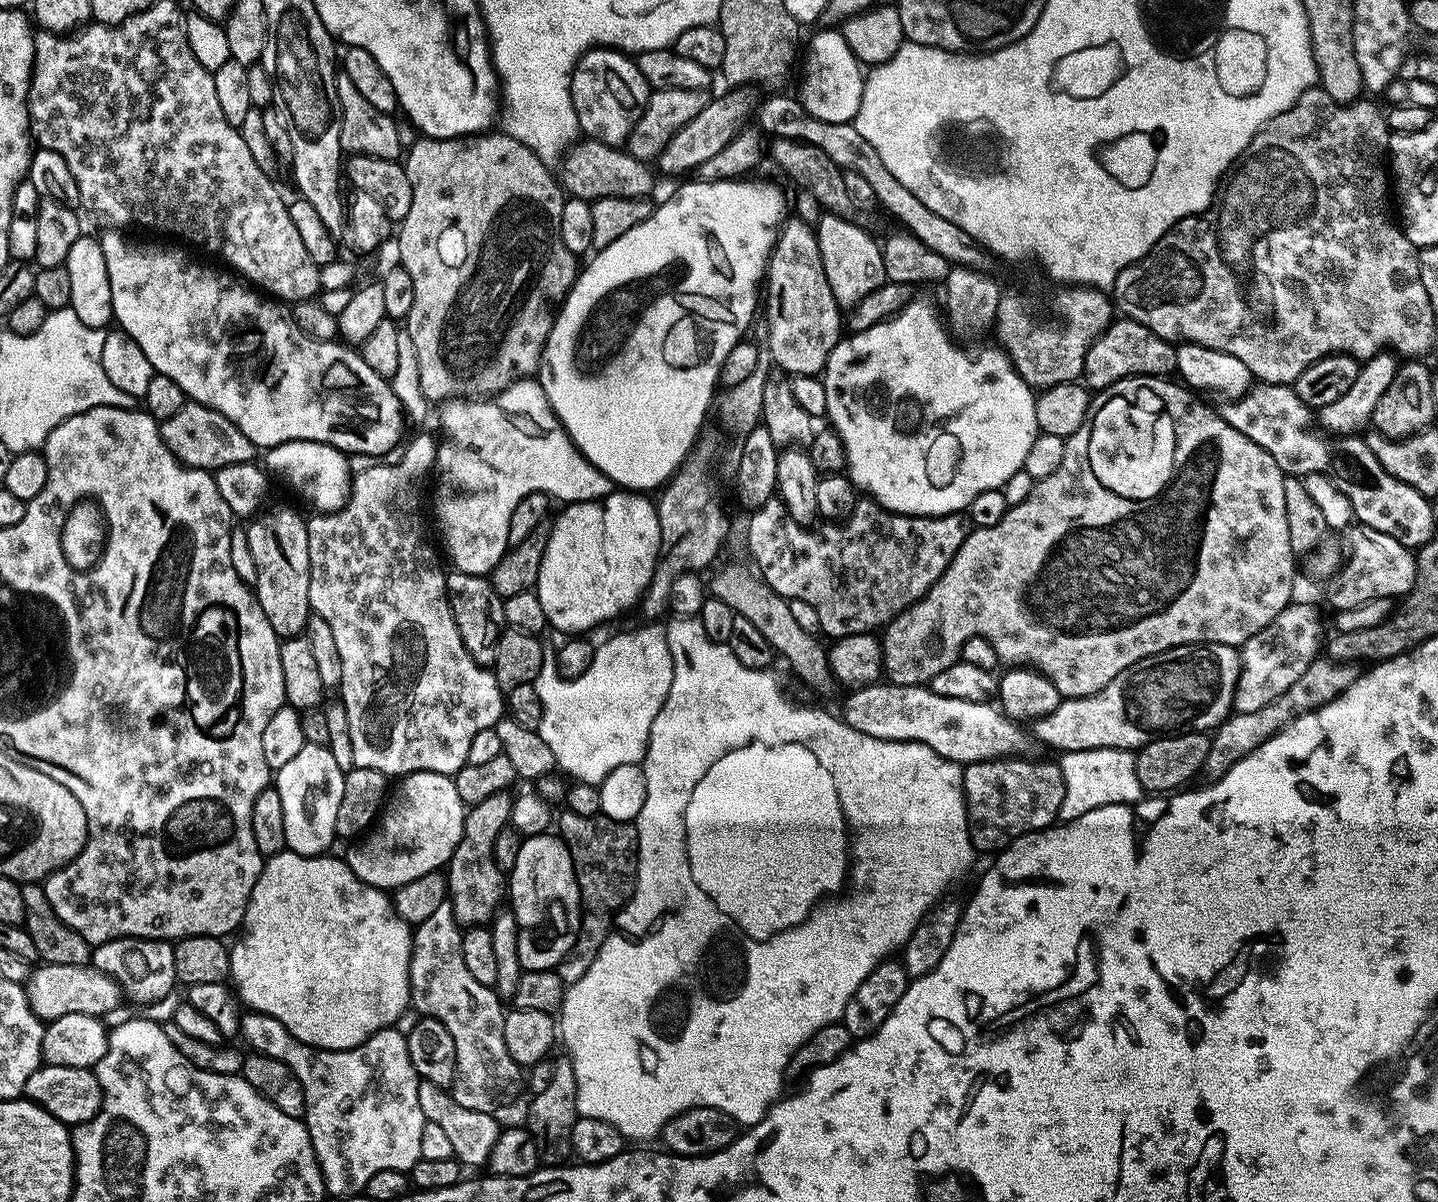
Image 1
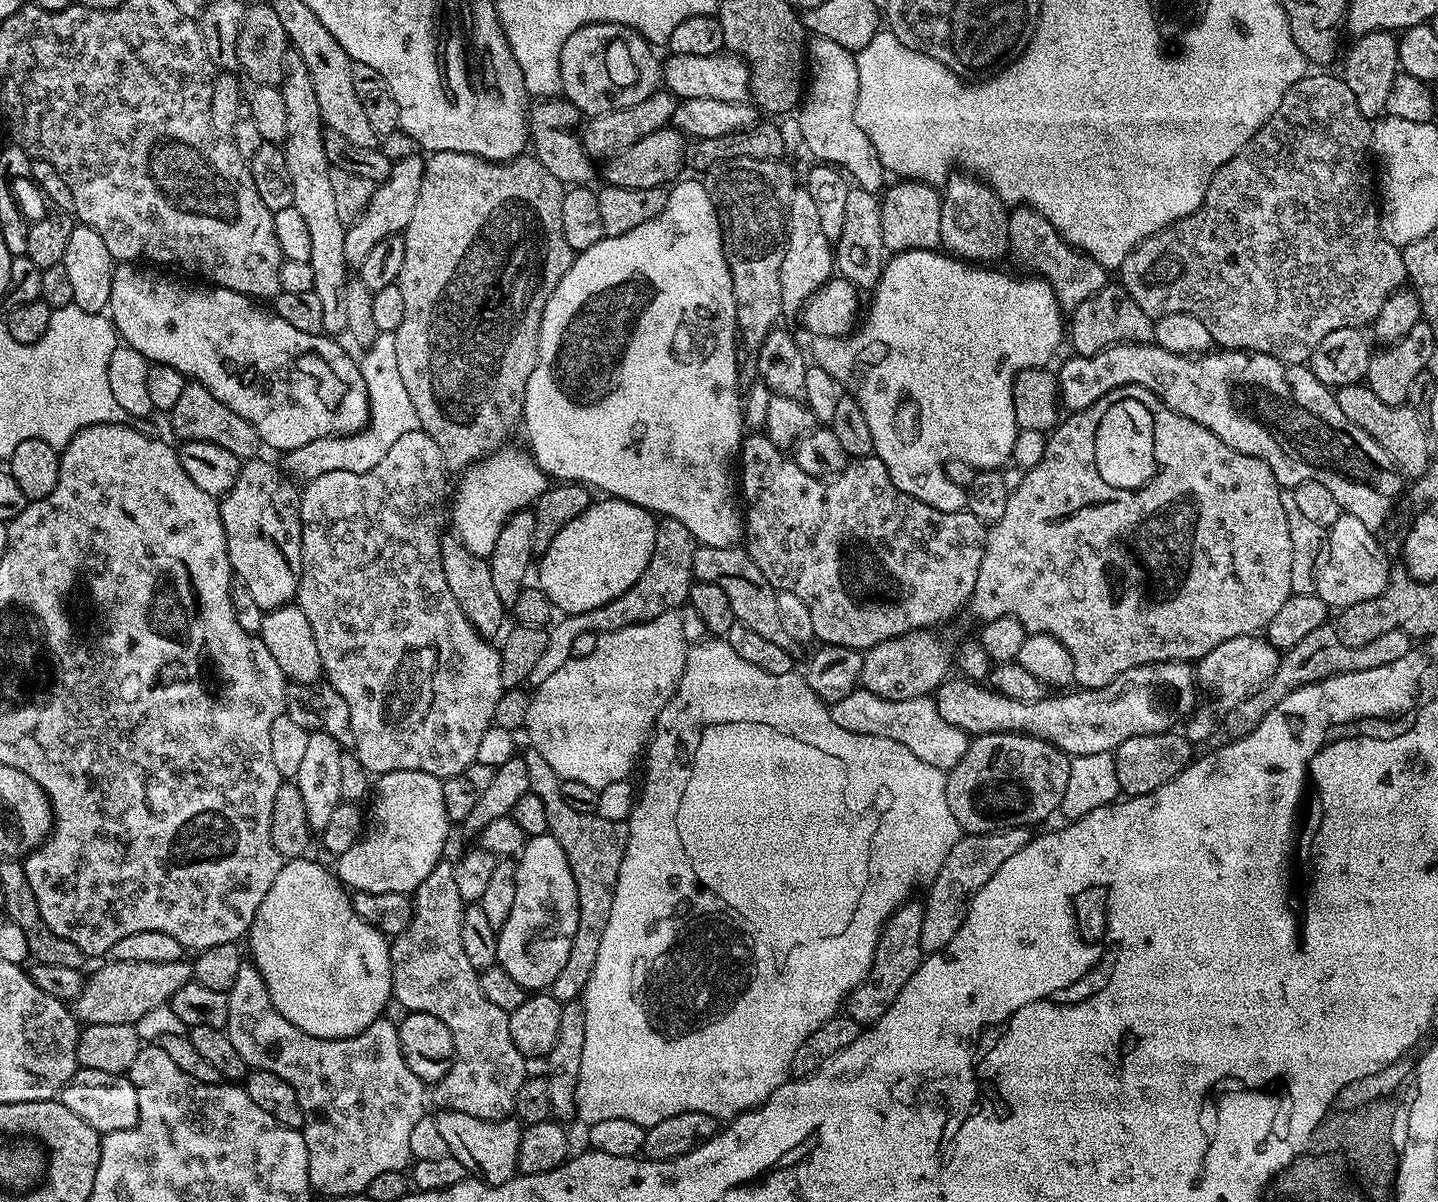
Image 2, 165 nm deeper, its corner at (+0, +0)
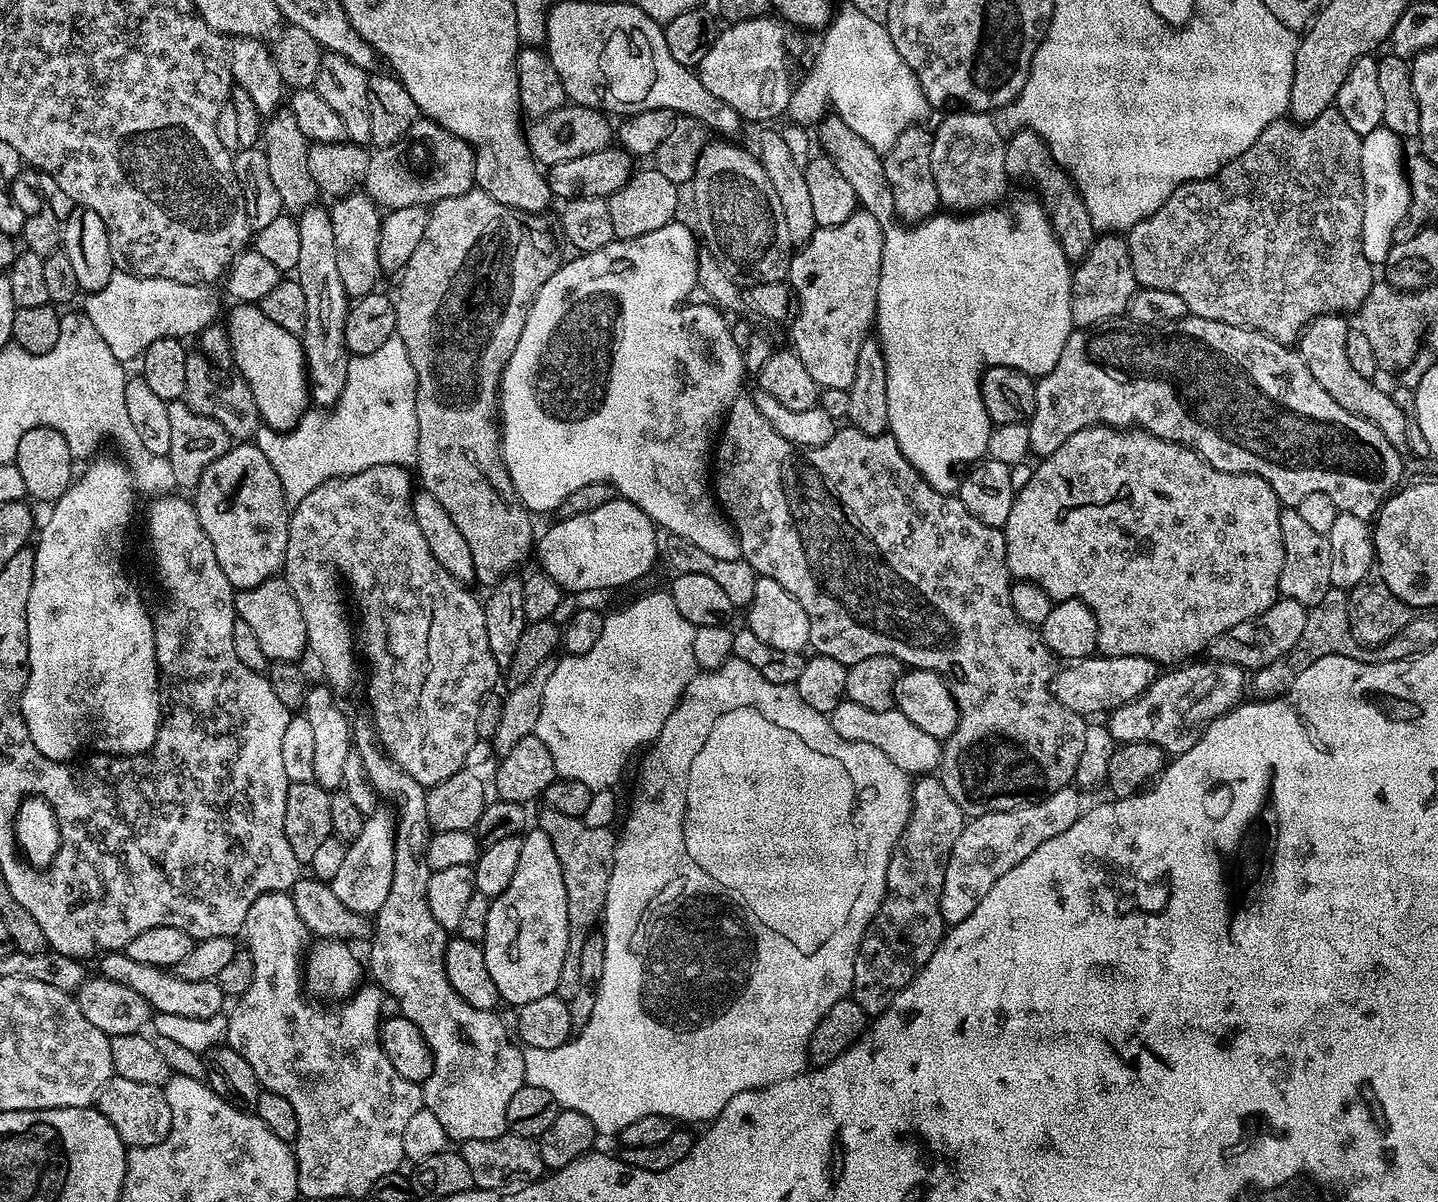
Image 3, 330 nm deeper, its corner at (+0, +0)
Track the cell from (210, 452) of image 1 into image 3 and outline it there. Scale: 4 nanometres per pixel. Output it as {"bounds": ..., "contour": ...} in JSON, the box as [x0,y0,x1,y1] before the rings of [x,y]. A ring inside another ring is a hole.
{"bounds":[183,327,262,441],"contour":[[[227,327],[207,328],[195,337],[194,344],[196,344],[196,349],[193,347],[186,358],[186,390],[183,403],[188,404],[190,410],[194,410],[206,418],[214,418],[214,422],[218,422],[218,426],[222,426],[222,430],[226,430],[233,441],[251,441],[262,426],[260,411],[258,410],[258,402],[254,402],[254,394],[250,394],[250,386],[241,378],[236,363],[232,360],[232,347]]]}

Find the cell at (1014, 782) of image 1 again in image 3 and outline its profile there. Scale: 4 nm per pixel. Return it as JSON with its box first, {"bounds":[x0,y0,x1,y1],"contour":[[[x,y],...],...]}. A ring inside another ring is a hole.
{"bounds":[714,394,1086,817],"contour":[[[741,394],[730,406],[714,448],[714,495],[724,515],[732,523],[732,529],[736,531],[742,559],[755,570],[757,576],[774,578],[774,582],[778,582],[778,586],[782,586],[782,590],[786,590],[786,594],[794,597],[798,606],[806,610],[806,618],[810,622],[808,643],[813,653],[838,658],[838,662],[847,665],[857,664],[862,662],[862,658],[871,656],[892,656],[909,669],[925,668],[936,672],[945,680],[958,706],[960,717],[956,732],[943,741],[938,775],[942,786],[946,786],[946,794],[950,794],[950,798],[958,802],[965,817],[994,814],[998,810],[1014,810],[1023,804],[1046,798],[1075,781],[1086,720],[1058,702],[1058,698],[1052,693],[1052,682],[1058,671],[1057,657],[1044,645],[1039,631],[1033,625],[1022,622],[1022,618],[1018,618],[1018,614],[1014,614],[1010,606],[1012,584],[1006,566],[1003,531],[986,526],[986,522],[978,522],[978,518],[974,518],[974,514],[970,514],[970,510],[962,506],[959,495],[934,490],[934,486],[930,486],[926,478],[922,478],[922,474],[918,474],[918,470],[910,466],[891,434],[862,434],[862,430],[857,428],[840,426],[837,427],[834,438],[826,442],[826,446],[800,448],[794,442],[786,442],[786,438],[782,438],[782,434],[778,434],[774,426],[766,422],[766,418],[762,418],[751,395]]]}

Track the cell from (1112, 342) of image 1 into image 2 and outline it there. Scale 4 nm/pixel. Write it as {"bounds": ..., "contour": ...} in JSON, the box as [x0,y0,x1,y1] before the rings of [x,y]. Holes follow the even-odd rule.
{"bounds":[1066,282,1153,356],"contour":[[[1109,282],[1105,288],[1071,309],[1066,336],[1072,340],[1071,351],[1077,356],[1093,356],[1115,344],[1151,344],[1153,317],[1148,316],[1119,282]]]}

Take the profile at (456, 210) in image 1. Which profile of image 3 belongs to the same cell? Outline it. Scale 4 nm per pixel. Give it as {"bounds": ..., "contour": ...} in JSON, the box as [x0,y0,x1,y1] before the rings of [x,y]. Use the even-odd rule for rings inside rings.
{"bounds":[394,186,562,586],"contour":[[[473,186],[468,192],[458,194],[457,197],[448,197],[431,205],[432,217],[426,226],[426,234],[422,234],[422,242],[414,249],[410,262],[404,267],[399,277],[400,289],[394,292],[396,302],[396,335],[406,342],[406,354],[410,354],[410,362],[414,366],[416,375],[416,409],[418,410],[418,454],[415,467],[420,468],[418,480],[422,483],[423,491],[434,494],[438,502],[442,502],[446,514],[458,525],[458,530],[470,545],[470,554],[474,558],[475,583],[491,586],[499,580],[517,571],[516,567],[527,556],[534,552],[534,535],[532,536],[533,513],[518,498],[514,490],[514,482],[510,482],[510,474],[504,465],[504,456],[500,452],[500,422],[498,409],[500,406],[500,379],[506,370],[506,362],[514,354],[514,346],[518,346],[518,338],[522,338],[522,326],[526,326],[526,318],[538,290],[546,286],[546,282],[556,273],[562,263],[560,248],[554,237],[548,233],[548,224],[543,215],[535,212],[523,212],[517,208],[506,206],[498,202],[489,192],[483,192],[480,187]]]}

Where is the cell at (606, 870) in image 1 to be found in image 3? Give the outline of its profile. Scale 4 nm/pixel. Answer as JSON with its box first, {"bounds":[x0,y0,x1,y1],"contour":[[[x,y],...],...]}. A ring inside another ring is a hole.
{"bounds":[538,807,617,1001],"contour":[[[541,807],[538,827],[544,831],[546,838],[554,842],[554,854],[558,854],[558,862],[562,866],[562,882],[566,882],[566,914],[568,915],[568,945],[566,946],[566,958],[562,962],[562,974],[558,974],[558,986],[555,995],[570,1001],[574,994],[578,994],[582,983],[582,946],[586,946],[586,938],[597,931],[604,915],[604,903],[606,902],[606,890],[610,886],[610,874],[614,870],[614,854],[616,853],[617,833],[611,827],[599,829],[586,824],[583,818],[561,814],[558,810],[550,810]]]}

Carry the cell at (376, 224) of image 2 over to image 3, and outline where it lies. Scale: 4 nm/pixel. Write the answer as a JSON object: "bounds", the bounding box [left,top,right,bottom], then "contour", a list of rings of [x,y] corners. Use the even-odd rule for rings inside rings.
{"bounds":[363,117,476,210],"contour":[[[417,117],[411,126],[412,138],[422,140],[428,146],[430,168],[428,172],[418,174],[406,162],[403,147],[392,145],[390,147],[376,148],[370,154],[369,169],[363,187],[365,193],[384,210],[402,209],[403,206],[429,207],[448,197],[457,197],[464,194],[475,185],[476,156],[467,140],[450,134],[440,124],[436,124],[428,117]]]}

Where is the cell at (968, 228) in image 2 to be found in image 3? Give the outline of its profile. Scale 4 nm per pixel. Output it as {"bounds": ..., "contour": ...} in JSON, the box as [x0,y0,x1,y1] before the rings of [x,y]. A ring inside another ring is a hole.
{"bounds":[930,110,1010,214],"contour":[[[958,110],[949,113],[933,131],[930,168],[937,183],[941,205],[950,212],[967,214],[993,207],[1010,187],[1005,172],[1005,135],[987,113]]]}

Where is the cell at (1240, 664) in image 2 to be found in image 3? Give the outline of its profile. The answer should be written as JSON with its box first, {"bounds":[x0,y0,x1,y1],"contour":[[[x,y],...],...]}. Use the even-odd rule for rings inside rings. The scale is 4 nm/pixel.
{"bounds":[1106,659,1245,757],"contour":[[[1205,659],[1205,664],[1188,662],[1157,675],[1155,682],[1134,701],[1107,713],[1106,725],[1117,745],[1146,742],[1158,746],[1169,757],[1186,754],[1214,720],[1225,716],[1245,699],[1245,669],[1221,660]]]}

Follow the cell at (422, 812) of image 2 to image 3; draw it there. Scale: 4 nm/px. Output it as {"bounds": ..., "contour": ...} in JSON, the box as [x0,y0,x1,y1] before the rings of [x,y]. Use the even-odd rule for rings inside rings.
{"bounds":[330,810,396,918],"contour":[[[377,810],[372,812],[362,826],[362,834],[354,838],[348,844],[346,859],[342,862],[342,867],[338,869],[338,874],[334,874],[330,885],[338,902],[346,906],[352,912],[369,918],[375,917],[376,911],[386,902],[386,894],[390,894],[390,882],[394,880],[394,838],[396,837],[396,818],[391,811],[383,812]]]}

